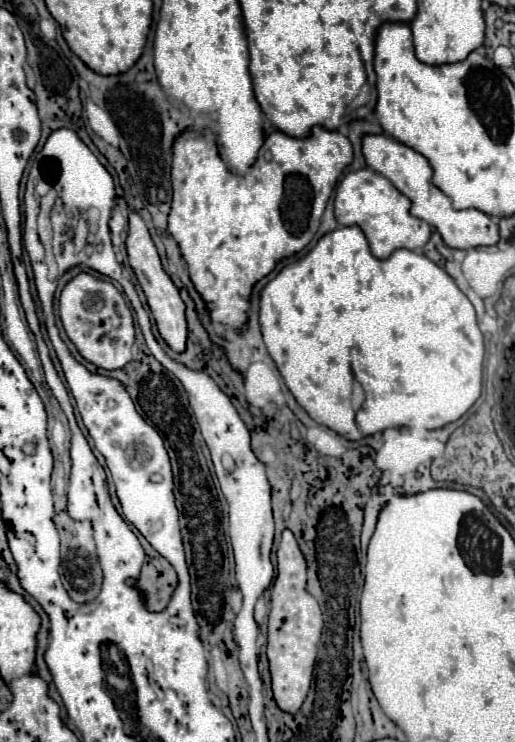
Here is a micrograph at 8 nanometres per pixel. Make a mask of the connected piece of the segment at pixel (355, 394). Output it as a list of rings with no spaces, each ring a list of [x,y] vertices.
[[[339,226],[333,232],[327,232],[325,236],[319,238],[317,246],[313,250],[309,250],[299,262],[287,264],[269,284],[265,284],[265,288],[261,290],[261,296],[259,296],[259,326],[261,326],[263,342],[269,350],[269,354],[273,358],[279,374],[283,376],[287,388],[299,402],[299,406],[303,406],[305,412],[309,412],[309,416],[317,424],[335,430],[337,434],[347,440],[359,441],[363,439],[363,434],[369,436],[369,432],[373,429],[374,433],[379,433],[390,427],[397,428],[397,426],[421,426],[421,428],[429,428],[429,430],[441,428],[441,426],[461,418],[481,394],[481,368],[483,368],[485,346],[483,346],[483,334],[477,326],[475,308],[469,302],[469,298],[457,288],[457,284],[453,282],[453,278],[449,274],[445,274],[445,270],[441,270],[435,262],[431,262],[421,252],[395,250],[393,256],[389,256],[385,260],[373,258],[367,238],[359,226]]]

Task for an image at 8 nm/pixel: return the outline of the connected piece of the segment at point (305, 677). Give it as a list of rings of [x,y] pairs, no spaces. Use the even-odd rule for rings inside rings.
[[[289,528],[283,530],[277,548],[277,576],[271,588],[271,614],[269,614],[269,644],[267,660],[273,682],[273,696],[281,710],[297,714],[305,702],[311,686],[313,666],[317,658],[317,644],[323,628],[323,614],[317,600],[305,590],[307,582],[305,558]]]

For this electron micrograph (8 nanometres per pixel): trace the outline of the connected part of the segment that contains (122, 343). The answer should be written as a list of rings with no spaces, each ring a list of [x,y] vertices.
[[[89,274],[75,276],[61,292],[59,298],[59,316],[69,340],[75,344],[79,354],[105,370],[121,370],[133,362],[131,348],[135,344],[135,324],[131,310],[127,308],[121,292],[111,284],[97,280]]]

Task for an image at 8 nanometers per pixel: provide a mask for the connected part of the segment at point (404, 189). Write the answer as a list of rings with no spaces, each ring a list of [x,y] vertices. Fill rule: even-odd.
[[[367,134],[367,136],[363,136],[363,156],[371,170],[389,178],[393,182],[393,186],[413,202],[411,212],[417,218],[433,224],[447,246],[467,250],[467,248],[477,248],[477,246],[491,246],[499,240],[497,224],[485,212],[475,210],[475,208],[469,208],[469,210],[453,208],[451,198],[433,184],[433,180],[431,180],[433,168],[421,152],[417,152],[385,134]]]

